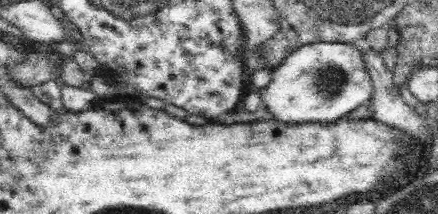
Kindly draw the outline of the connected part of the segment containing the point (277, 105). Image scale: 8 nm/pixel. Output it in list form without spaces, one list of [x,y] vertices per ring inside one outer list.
[[[315,41],[304,44],[290,52],[275,67],[271,67],[269,82],[256,90],[261,97],[261,107],[267,108],[267,118],[276,124],[285,124],[287,128],[302,125],[336,124],[345,114],[368,104],[374,95],[372,79],[361,61],[361,55],[355,45],[343,44],[341,41]]]

